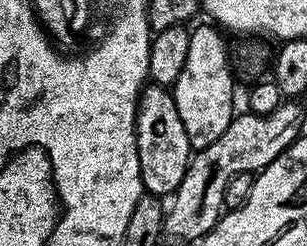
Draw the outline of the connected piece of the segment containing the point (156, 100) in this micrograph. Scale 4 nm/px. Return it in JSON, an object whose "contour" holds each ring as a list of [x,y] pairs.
{"contour":[[[144,85],[143,91],[139,93],[135,135],[144,191],[156,196],[173,195],[185,177],[185,168],[189,164],[193,149],[189,137],[185,134],[180,113],[177,112],[172,91],[168,87]]]}

